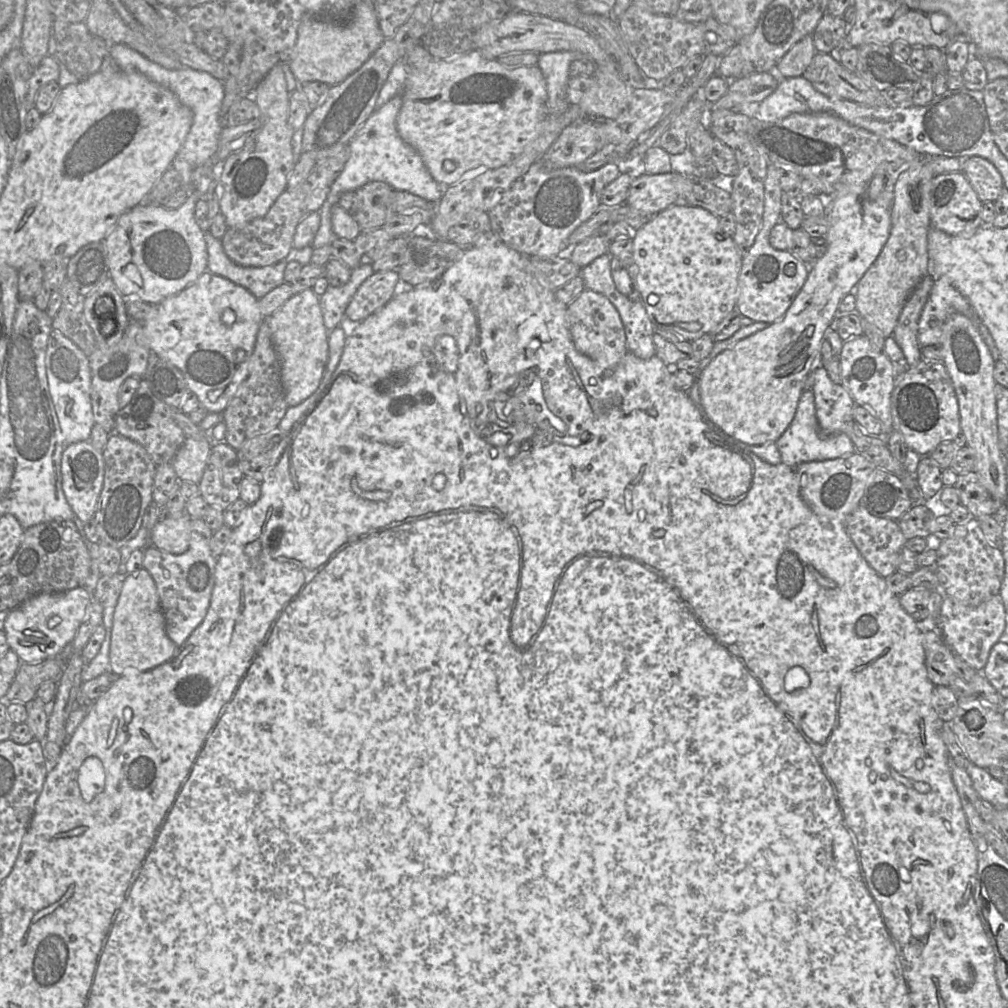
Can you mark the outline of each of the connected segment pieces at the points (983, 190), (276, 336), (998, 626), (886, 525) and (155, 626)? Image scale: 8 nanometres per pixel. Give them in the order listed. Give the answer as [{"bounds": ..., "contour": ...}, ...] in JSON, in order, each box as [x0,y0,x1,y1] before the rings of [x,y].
[{"bounds":[962,156,1005,203],"contour":[[[972,156],[963,160],[962,172],[981,202],[994,203],[1005,187],[999,171],[982,157]]]},{"bounds":[265,288,329,406],"contour":[[[311,288],[295,293],[265,321],[278,355],[288,406],[297,405],[309,397],[319,397],[319,383],[328,360],[329,332],[323,322],[319,296]]]},{"bounds":[939,595,1007,672],"contour":[[[1000,595],[980,604],[967,606],[951,597],[945,597],[939,617],[939,633],[955,656],[977,672],[982,672],[995,644],[1000,642],[1007,624],[1007,613]]]},{"bounds":[846,505,907,578],"contour":[[[859,505],[846,520],[847,532],[865,559],[865,561],[882,577],[887,578],[898,571],[900,555],[906,546],[907,538],[903,534],[898,521],[873,516]]]},{"bounds":[110,568,178,676],"contour":[[[142,568],[127,574],[113,614],[110,642],[110,670],[115,676],[128,672],[146,672],[168,662],[178,650],[166,634],[165,617],[156,584]]]}]

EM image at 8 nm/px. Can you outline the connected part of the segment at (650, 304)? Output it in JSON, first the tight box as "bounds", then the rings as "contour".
{"bounds":[632,204,743,341],"contour":[[[673,204],[634,231],[632,244],[637,288],[654,331],[671,331],[694,341],[710,334],[736,307],[743,257],[733,238],[722,231],[719,217],[708,210]]]}

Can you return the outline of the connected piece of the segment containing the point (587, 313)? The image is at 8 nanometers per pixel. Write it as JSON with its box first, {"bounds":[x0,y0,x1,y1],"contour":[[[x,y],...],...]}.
{"bounds":[567,288,628,366],"contour":[[[585,288],[573,302],[567,305],[567,324],[576,349],[596,362],[615,366],[628,353],[620,315],[609,299],[600,293]]]}

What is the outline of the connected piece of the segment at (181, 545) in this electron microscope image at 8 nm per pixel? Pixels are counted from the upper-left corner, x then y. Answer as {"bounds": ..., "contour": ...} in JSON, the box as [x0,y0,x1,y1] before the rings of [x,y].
{"bounds":[150,513,191,554],"contour":[[[186,513],[158,521],[150,531],[150,544],[172,554],[183,554],[189,548],[191,517]]]}

